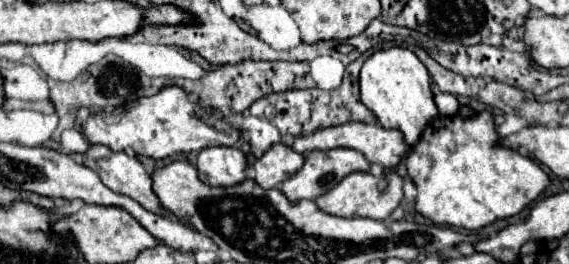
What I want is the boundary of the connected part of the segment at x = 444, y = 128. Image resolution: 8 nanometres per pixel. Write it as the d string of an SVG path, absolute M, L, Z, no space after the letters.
M478 112L472 118L438 116L432 120L432 124L428 124L422 132L420 140L410 148L406 158L408 174L418 188L416 212L420 212L424 218L430 218L434 224L478 230L494 220L510 218L526 208L550 184L550 178L534 160L520 156L516 150L494 148L498 138L500 136L496 134L490 112Z

